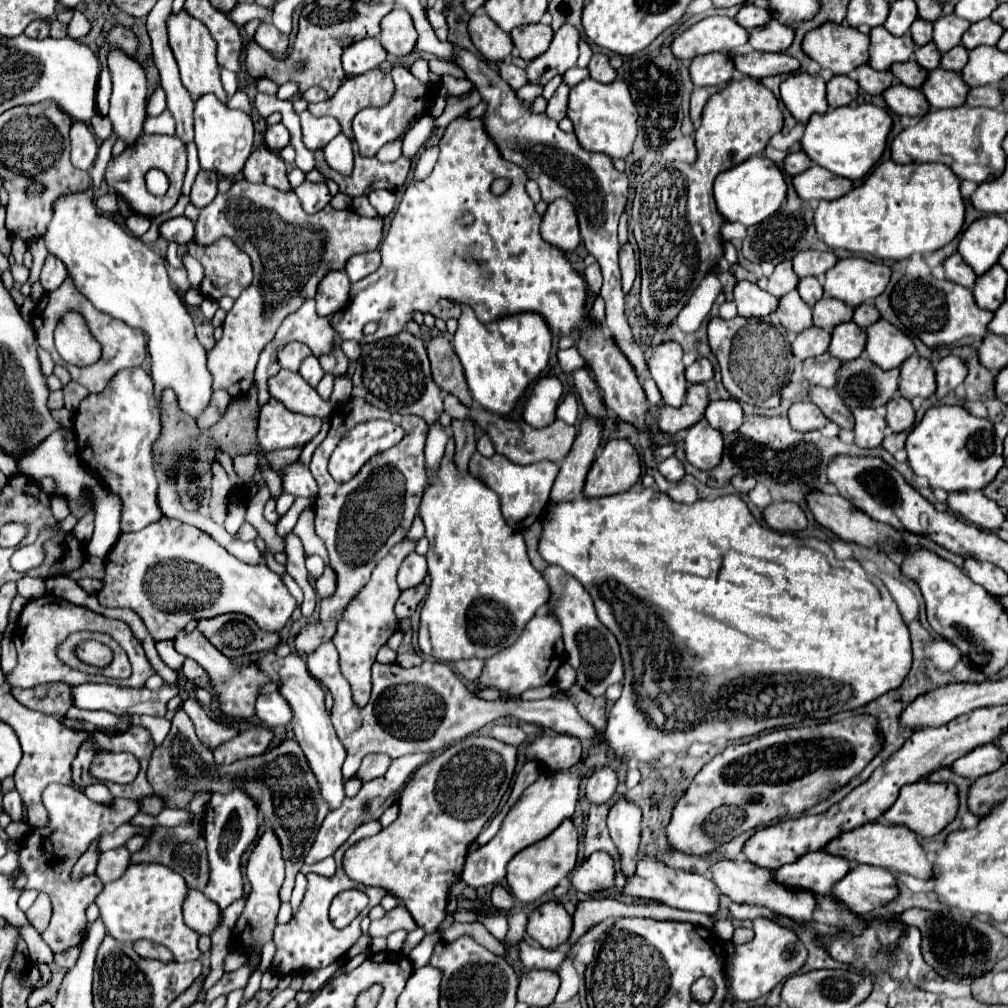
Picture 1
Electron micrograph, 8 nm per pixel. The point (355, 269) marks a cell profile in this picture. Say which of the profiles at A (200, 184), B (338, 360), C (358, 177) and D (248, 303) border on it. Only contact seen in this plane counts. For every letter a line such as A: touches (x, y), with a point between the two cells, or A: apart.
A: apart
B: apart
C: apart
D: touches (358, 253)

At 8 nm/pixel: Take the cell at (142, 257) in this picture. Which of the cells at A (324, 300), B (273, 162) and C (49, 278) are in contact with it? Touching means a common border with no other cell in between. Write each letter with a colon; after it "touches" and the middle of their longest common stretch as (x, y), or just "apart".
A: apart
B: apart
C: touches (62, 262)

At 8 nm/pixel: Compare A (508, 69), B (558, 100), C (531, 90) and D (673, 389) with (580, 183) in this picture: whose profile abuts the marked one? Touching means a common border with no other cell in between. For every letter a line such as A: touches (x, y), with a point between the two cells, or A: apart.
A: touches (502, 77)
B: touches (550, 117)
C: touches (518, 98)
D: touches (646, 363)

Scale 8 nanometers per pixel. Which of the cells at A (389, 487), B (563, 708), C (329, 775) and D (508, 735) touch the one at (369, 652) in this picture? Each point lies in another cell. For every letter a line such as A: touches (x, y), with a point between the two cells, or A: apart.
A: touches (363, 586)
B: touches (348, 681)
C: apart
D: apart

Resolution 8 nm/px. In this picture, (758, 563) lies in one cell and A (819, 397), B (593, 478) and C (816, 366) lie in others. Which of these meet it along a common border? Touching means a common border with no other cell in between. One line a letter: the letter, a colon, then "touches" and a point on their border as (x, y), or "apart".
A: apart
B: touches (603, 496)
C: apart

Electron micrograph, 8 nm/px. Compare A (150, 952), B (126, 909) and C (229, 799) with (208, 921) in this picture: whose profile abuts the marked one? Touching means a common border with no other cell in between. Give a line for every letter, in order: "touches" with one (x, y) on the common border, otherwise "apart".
A: apart
B: touches (183, 916)
C: touches (212, 900)

